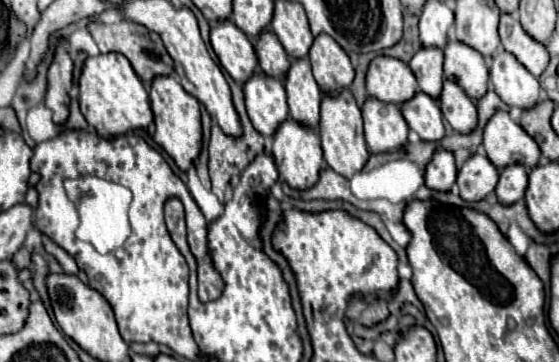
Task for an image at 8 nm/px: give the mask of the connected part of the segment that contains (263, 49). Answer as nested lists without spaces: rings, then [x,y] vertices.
[[[272,30],[262,32],[262,36],[254,42],[254,46],[256,46],[258,60],[260,60],[260,70],[266,76],[282,80],[290,68],[290,60],[288,60],[286,50],[274,36],[274,32]]]

